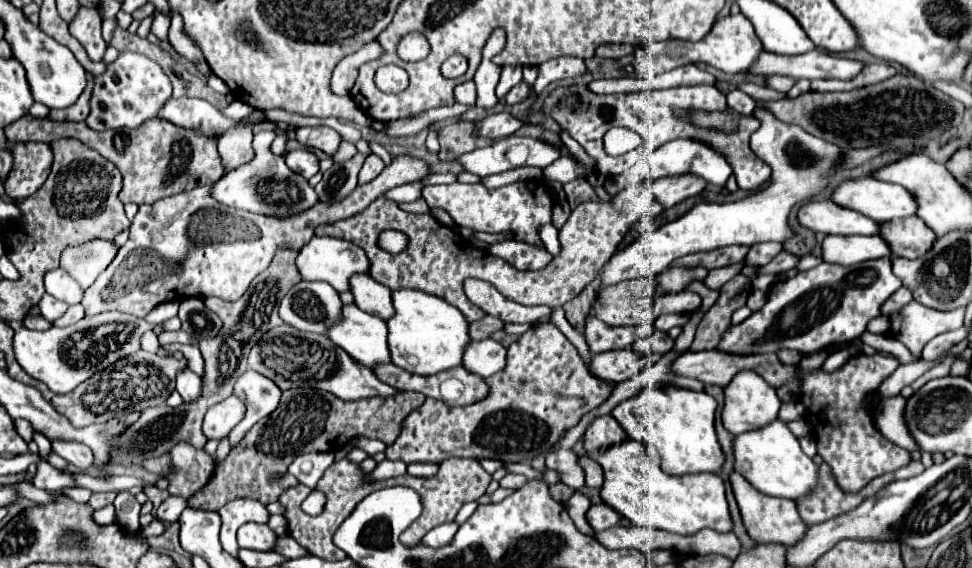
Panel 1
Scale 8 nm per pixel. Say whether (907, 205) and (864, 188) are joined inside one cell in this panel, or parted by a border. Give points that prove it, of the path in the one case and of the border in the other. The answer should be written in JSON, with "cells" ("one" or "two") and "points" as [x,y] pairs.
{"cells":"one","points":[[883,198]]}

